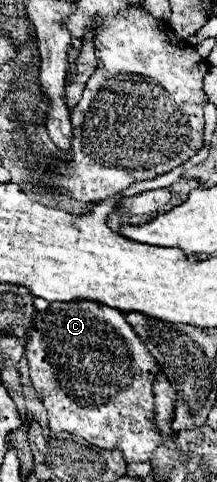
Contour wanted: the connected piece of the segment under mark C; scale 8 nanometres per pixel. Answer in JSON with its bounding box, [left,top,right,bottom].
[27,301,161,463]

